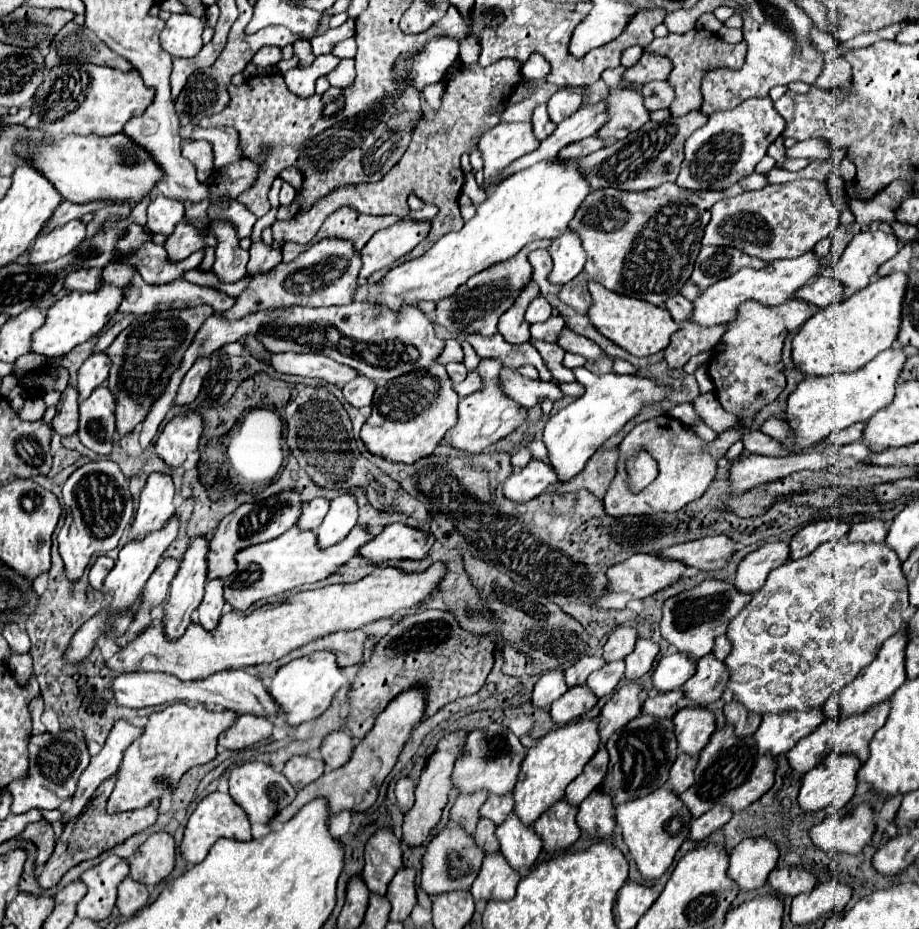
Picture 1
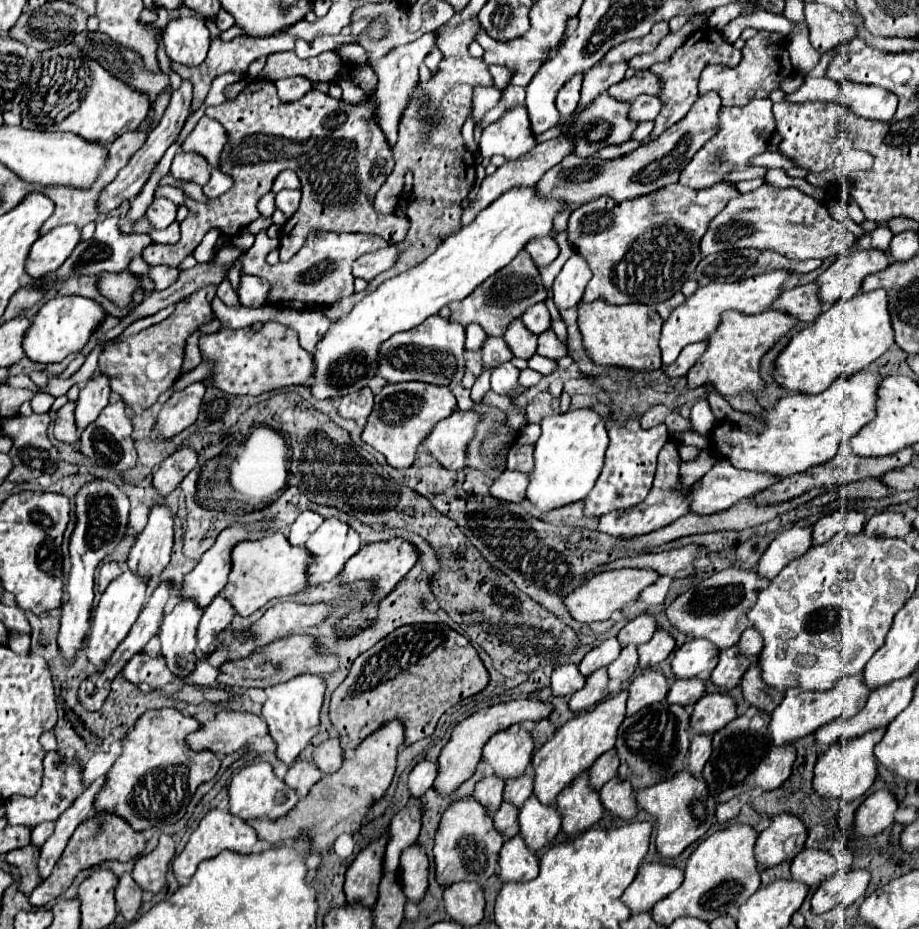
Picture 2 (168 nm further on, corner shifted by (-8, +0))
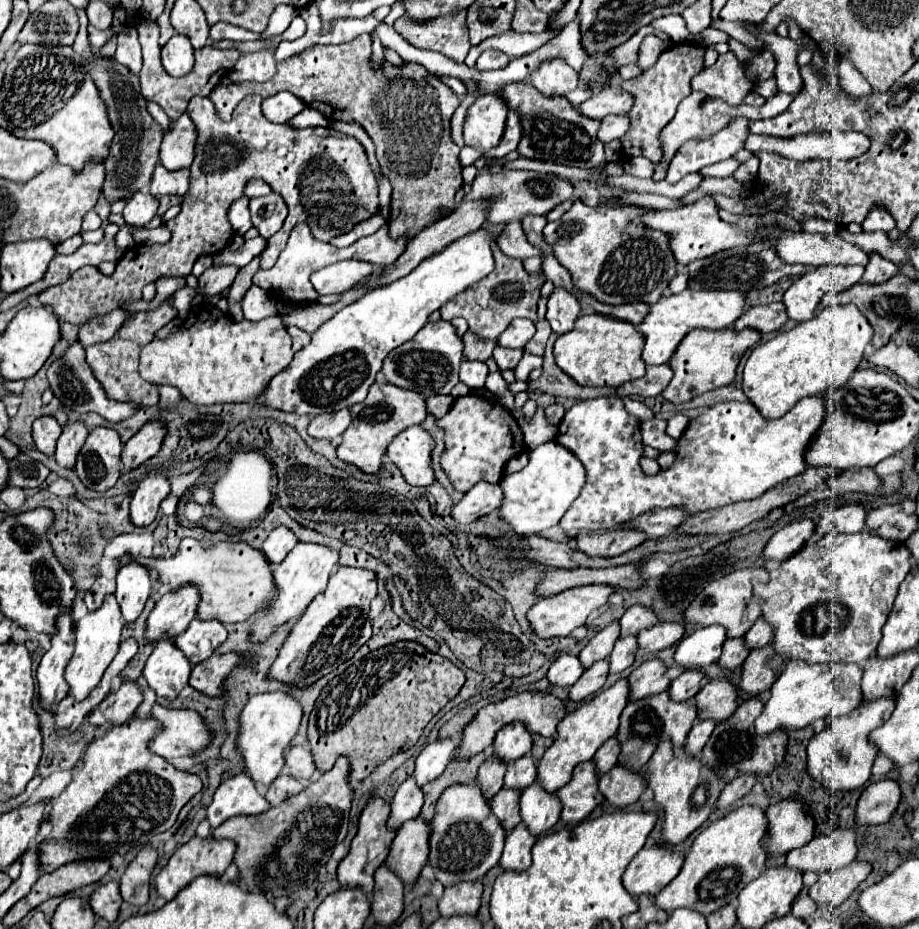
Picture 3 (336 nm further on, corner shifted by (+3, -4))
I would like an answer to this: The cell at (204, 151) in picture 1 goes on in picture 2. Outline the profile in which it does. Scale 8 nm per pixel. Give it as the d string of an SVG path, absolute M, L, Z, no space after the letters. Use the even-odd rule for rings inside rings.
M176 154L170 166L170 174L176 180L190 180L204 186L210 180L208 162L198 158L198 154Z

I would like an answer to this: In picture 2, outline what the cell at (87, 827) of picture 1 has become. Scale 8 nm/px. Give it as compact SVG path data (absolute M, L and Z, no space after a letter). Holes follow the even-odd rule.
M90 818L78 826L78 830L74 832L74 836L70 838L66 850L62 852L60 860L56 862L52 874L34 888L34 892L30 894L30 906L32 908L40 908L46 906L50 900L58 898L78 876L80 870L98 866L100 862L106 860L118 860L118 862L128 862L132 858L136 858L142 850L144 850L146 842L144 842L144 834L134 834L134 830L130 830L130 826L126 826L126 822L122 822L122 818L98 818L98 834L94 834L94 822L90 822Z

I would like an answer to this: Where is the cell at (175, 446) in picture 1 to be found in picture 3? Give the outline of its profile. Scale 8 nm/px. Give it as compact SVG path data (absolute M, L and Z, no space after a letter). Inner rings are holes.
M163 474L147 476L139 482L131 498L131 522L135 526L147 526L155 520L161 500L171 492L171 484Z

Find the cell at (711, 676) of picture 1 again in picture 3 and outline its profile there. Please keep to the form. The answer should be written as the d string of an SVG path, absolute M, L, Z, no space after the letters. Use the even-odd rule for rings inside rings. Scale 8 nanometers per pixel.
M731 638L731 640L725 640L723 644L723 654L719 658L719 664L725 670L737 670L743 666L747 656L749 656L749 650L743 646L743 638Z

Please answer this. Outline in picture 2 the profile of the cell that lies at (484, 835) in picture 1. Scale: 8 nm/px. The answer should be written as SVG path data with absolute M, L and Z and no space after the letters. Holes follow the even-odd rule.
M502 802L502 806L494 814L494 826L504 836L504 840L510 840L510 838L514 838L520 832L518 812L520 810L512 802Z

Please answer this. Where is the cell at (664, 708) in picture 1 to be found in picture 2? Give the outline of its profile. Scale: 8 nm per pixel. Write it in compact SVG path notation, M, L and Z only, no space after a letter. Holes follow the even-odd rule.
M686 678L686 680L676 680L672 684L666 700L670 704L694 706L704 694L706 694L706 688L704 688L704 682L700 678Z

